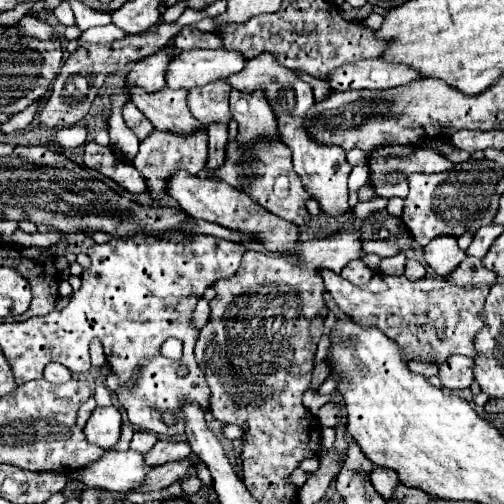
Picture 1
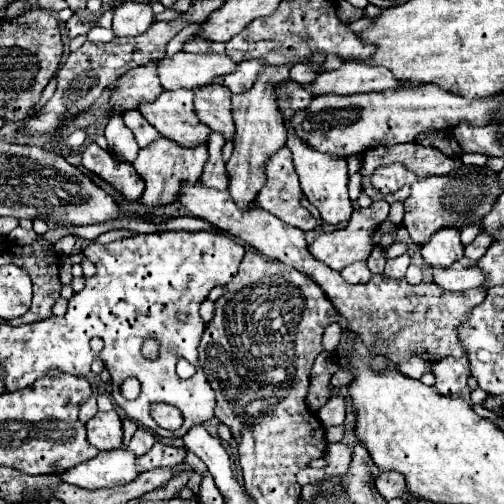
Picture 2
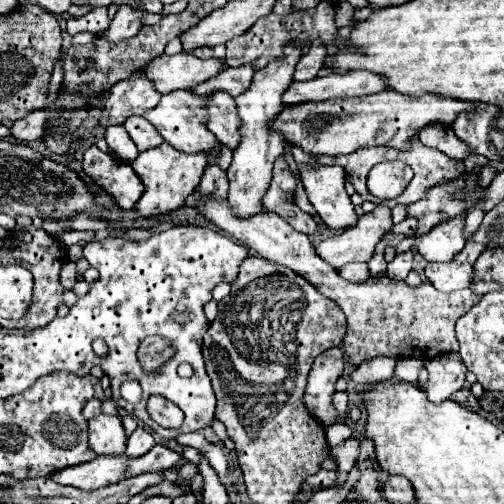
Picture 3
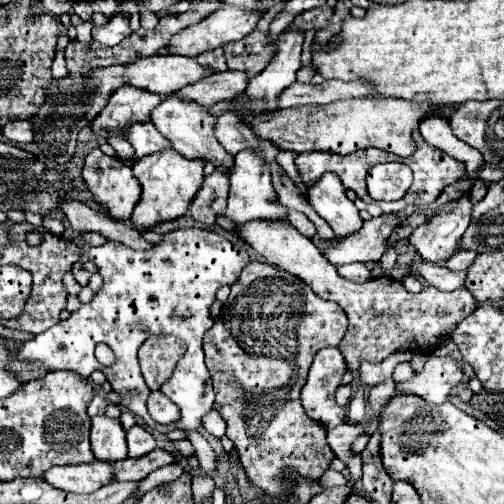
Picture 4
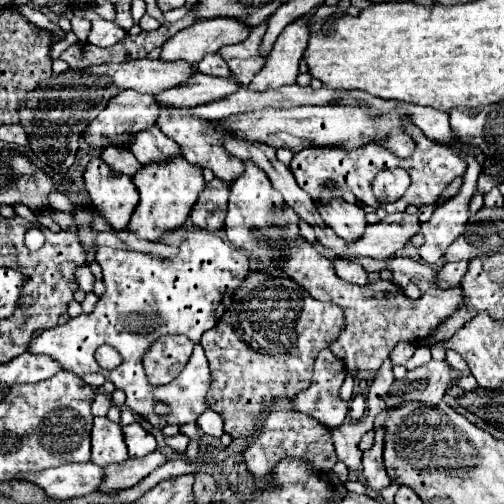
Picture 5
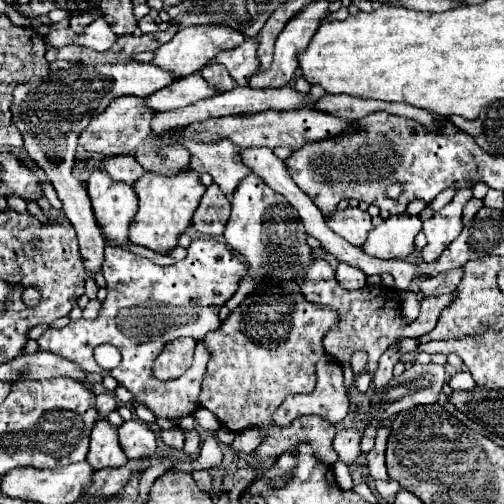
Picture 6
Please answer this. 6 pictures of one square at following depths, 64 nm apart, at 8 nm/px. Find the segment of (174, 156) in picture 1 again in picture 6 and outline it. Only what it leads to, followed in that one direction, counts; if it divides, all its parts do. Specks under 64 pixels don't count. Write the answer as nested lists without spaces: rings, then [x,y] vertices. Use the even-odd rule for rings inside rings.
[[[180,172],[176,176],[158,176],[158,174],[144,174],[136,184],[134,192],[138,196],[138,212],[130,224],[130,244],[144,246],[158,254],[170,254],[178,246],[180,234],[186,232],[188,224],[192,222],[192,216],[200,204],[200,198],[204,194],[204,186],[198,182],[196,172]]]

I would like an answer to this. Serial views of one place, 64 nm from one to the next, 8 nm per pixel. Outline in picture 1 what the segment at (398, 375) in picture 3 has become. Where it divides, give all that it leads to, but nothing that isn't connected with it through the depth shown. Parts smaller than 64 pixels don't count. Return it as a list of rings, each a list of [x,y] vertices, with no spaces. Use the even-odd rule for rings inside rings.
[[[412,360],[412,362],[408,362],[408,368],[412,368],[412,372],[424,374],[426,378],[438,374],[438,366],[436,366],[436,364],[426,364],[426,362],[416,362],[416,360]]]

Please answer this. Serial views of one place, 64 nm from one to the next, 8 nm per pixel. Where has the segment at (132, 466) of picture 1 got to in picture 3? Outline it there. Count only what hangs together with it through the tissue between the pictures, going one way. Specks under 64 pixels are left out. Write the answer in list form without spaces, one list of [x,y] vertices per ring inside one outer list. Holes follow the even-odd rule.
[[[98,456],[90,462],[62,468],[52,472],[52,480],[62,486],[74,486],[80,490],[96,490],[122,480],[126,472],[126,456]]]

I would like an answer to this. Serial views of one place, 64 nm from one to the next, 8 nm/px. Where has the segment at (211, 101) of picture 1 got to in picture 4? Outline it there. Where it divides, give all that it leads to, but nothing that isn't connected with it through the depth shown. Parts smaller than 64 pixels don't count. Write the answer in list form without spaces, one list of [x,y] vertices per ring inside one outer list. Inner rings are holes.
[[[226,112],[216,122],[216,138],[230,152],[242,152],[244,148],[256,148],[260,140],[252,134],[252,130],[240,120],[236,112]]]

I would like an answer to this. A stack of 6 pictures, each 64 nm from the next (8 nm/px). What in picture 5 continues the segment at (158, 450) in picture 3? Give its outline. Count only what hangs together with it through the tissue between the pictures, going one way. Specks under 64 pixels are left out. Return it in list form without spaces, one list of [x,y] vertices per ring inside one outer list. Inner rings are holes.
[[[152,452],[138,460],[128,458],[122,464],[110,464],[104,468],[104,484],[100,484],[98,492],[120,492],[132,488],[164,462],[166,462],[164,454]]]

